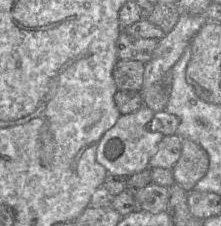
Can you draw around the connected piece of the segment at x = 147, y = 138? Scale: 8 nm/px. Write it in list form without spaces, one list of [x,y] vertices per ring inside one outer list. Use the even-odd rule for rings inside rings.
[[[142,105],[133,113],[121,115],[115,125],[101,137],[97,144],[96,160],[108,174],[130,177],[148,169],[149,161],[164,137],[161,132],[151,132],[146,129],[146,125],[154,115],[153,110]]]

